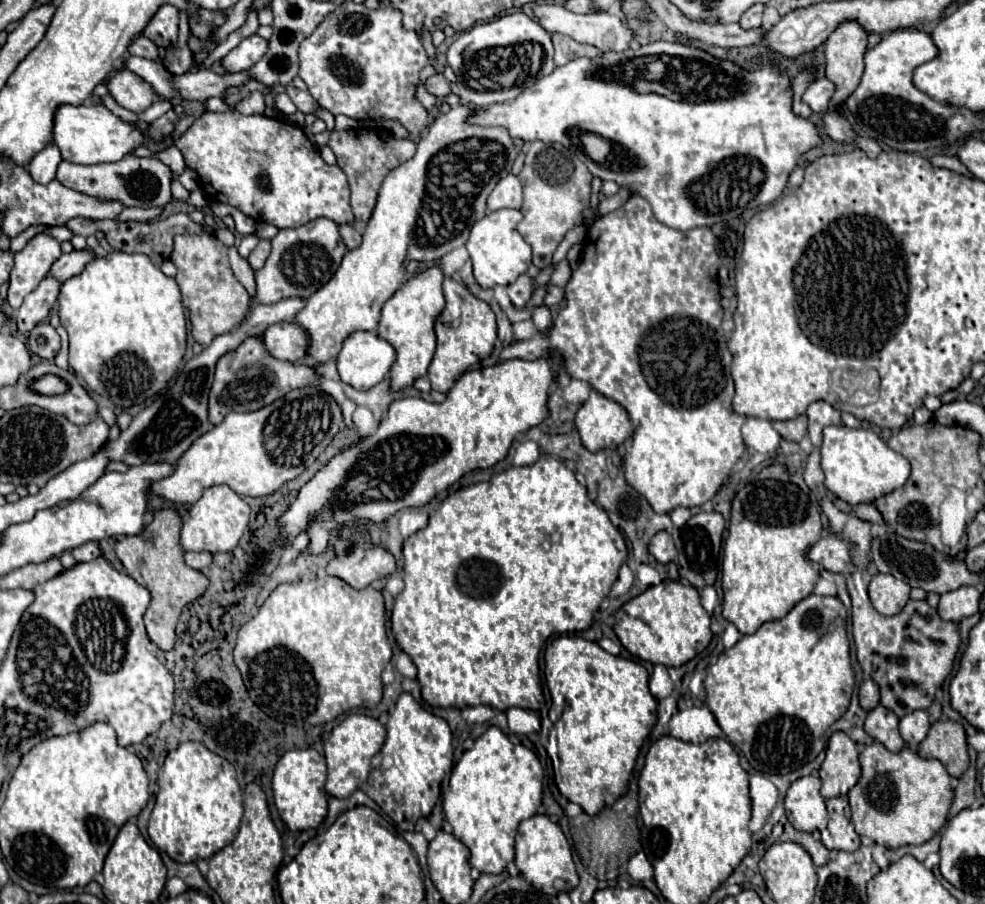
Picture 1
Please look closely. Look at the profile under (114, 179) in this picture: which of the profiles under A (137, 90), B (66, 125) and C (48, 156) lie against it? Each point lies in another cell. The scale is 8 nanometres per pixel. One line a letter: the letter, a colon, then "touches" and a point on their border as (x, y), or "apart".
A: apart
B: touches (96, 163)
C: touches (57, 168)

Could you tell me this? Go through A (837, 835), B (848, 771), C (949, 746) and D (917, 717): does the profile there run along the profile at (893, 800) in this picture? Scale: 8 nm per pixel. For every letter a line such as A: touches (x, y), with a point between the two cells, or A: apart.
A: touches (851, 818)
B: touches (860, 771)
C: touches (935, 759)
D: touches (909, 748)

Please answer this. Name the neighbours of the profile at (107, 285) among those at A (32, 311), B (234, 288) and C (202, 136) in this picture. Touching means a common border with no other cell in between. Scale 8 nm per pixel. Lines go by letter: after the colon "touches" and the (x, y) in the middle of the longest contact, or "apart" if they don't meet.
A: touches (58, 295)
B: touches (183, 305)
C: apart

